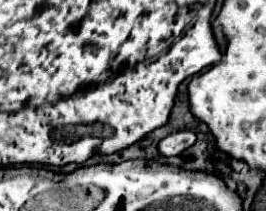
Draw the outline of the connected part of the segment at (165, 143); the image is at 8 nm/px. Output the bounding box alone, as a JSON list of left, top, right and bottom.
[159,131,195,157]

